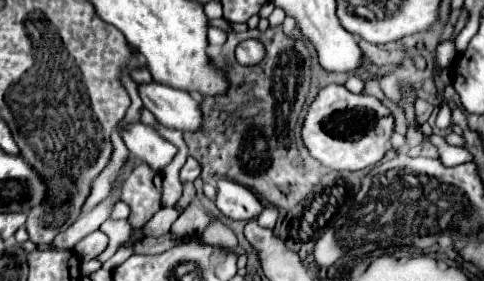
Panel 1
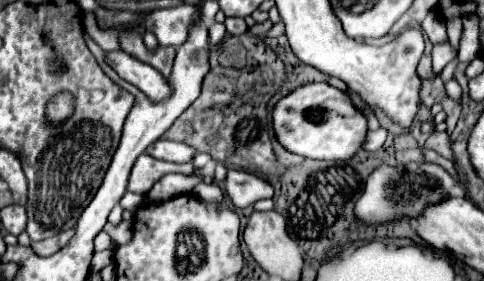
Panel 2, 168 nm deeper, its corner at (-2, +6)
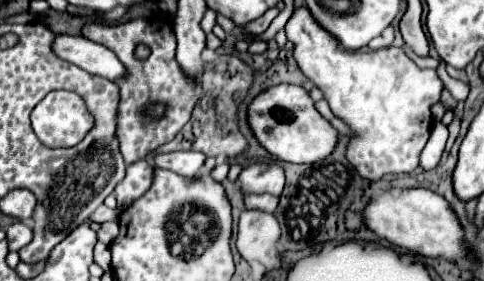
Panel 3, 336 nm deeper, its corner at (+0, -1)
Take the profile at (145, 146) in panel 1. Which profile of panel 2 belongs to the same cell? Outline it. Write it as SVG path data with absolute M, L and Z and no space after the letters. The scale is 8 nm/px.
M156 140L154 144L150 144L146 148L146 152L158 160L166 160L166 162L192 162L196 150L188 148L188 144L180 144L180 142L170 142L170 140Z

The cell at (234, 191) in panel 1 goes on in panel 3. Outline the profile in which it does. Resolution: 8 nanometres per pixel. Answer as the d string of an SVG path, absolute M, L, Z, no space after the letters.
M252 163L238 177L242 191L280 195L284 187L284 169L276 163Z

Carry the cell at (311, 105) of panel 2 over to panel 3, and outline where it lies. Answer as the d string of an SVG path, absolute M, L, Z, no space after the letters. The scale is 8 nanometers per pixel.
M274 85L258 93L248 105L248 125L258 143L276 159L288 163L316 163L332 153L338 133L336 129L316 111L308 91L298 85Z

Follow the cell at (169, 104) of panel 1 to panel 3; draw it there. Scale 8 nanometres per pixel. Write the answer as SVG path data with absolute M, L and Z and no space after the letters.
M56 35L52 43L52 51L60 59L74 63L88 73L106 77L110 81L118 79L120 75L126 75L126 69L110 49L82 35Z

